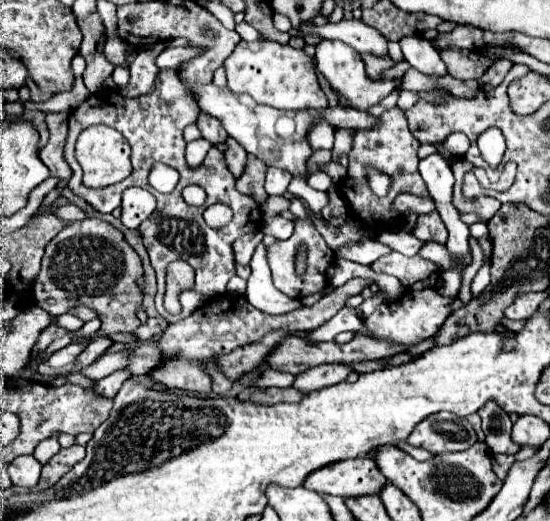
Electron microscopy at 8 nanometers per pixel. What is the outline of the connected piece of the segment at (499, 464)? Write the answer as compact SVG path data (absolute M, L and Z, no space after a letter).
M494 455L492 457L492 467L494 467L494 473L500 477L500 479L504 479L506 477L506 471L510 469L510 465L514 463L514 457L510 457L510 455Z

